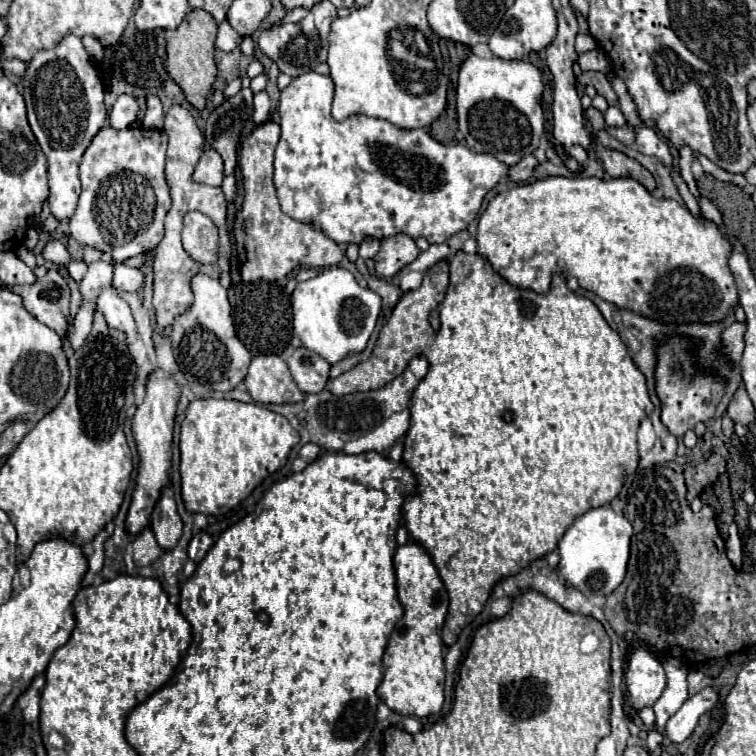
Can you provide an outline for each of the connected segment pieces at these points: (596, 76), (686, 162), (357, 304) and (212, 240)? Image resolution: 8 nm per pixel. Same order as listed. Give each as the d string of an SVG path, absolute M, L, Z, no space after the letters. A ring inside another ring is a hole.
M583 71L583 73L577 77L577 81L579 81L581 85L595 85L597 93L603 95L609 105L619 107L619 97L617 97L617 93L613 91L613 87L609 85L609 81L607 81L607 77L605 77L603 73L597 73L597 71Z
M687 145L679 149L679 155L680 158L678 160L678 167L680 175L688 185L688 188L694 195L694 197L699 200L701 198L701 194L699 193L698 187L691 171L691 166L695 159L695 155Z
M343 267L321 269L317 277L297 283L293 295L293 331L301 337L303 345L319 355L323 355L331 365L349 353L361 353L375 331L381 297L371 289L357 285L355 277Z
M189 211L185 215L183 231L183 247L193 259L201 263L213 263L217 259L217 227L209 217L197 211Z

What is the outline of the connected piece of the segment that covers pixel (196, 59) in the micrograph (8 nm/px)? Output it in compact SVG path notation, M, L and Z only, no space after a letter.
M203 9L189 11L185 21L175 31L167 33L167 73L185 91L189 103L197 109L205 107L207 95L211 93L213 81L217 77L215 37L217 37L217 21L211 17L211 13Z

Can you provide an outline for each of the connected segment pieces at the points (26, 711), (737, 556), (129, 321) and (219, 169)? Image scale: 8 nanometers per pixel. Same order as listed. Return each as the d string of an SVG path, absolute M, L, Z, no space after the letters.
M39 673L39 675L31 681L29 689L27 689L25 693L21 693L21 697L19 697L19 701L17 701L19 707L23 709L23 717L25 717L27 723L37 721L37 717L39 717L39 701L41 701L41 691L43 691L43 687L45 687L45 675Z
M735 521L729 526L729 537L725 541L727 545L727 557L735 567L742 566L742 541L738 534L738 529Z
M107 287L101 291L101 295L97 299L97 309L103 311L107 325L127 333L127 343L131 343L135 339L137 333L135 333L135 321L133 321L131 309L129 309L127 301L121 299L121 295L117 293L115 287Z
M215 149L203 151L203 155L193 171L193 181L219 187L221 179L223 179L223 161L219 159L219 153Z

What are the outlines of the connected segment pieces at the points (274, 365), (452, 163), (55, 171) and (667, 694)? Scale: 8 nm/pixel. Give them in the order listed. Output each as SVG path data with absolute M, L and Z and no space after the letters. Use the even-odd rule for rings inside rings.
M257 355L249 365L245 387L255 403L299 403L305 399L279 355Z
M307 71L299 77L295 77L291 81L291 85L281 91L281 101L279 101L279 115L281 115L281 139L277 143L275 149L275 189L277 189L277 197L281 203L281 209L297 219L297 221L309 221L315 223L323 233L327 233L335 243L363 243L367 237L375 237L375 239L385 239L385 237L393 237L393 235L407 235L413 241L417 241L419 237L425 237L431 245L435 243L443 243L447 241L451 235L463 231L479 213L483 197L489 189L493 189L501 179L509 177L509 167L505 163L501 163L499 159L495 159L493 155L487 153L473 153L469 147L465 145L443 145L439 141L435 141L427 129L401 129L389 121L383 119L375 119L375 117L367 117L367 115L351 115L345 121L335 121L331 115L331 101L333 101L333 79L329 75L319 75L315 71Z
M65 35L53 49L39 51L23 75L23 97L27 103L29 125L49 161L49 209L59 221L67 221L79 201L79 165L93 137L105 127L107 111L103 105L103 83L99 69L75 35Z
M667 657L663 661L663 667L667 673L667 687L653 705L655 729L651 729L647 737L649 751L653 751L663 743L667 719L675 715L675 711L679 711L679 707L687 701L687 665L675 657Z

